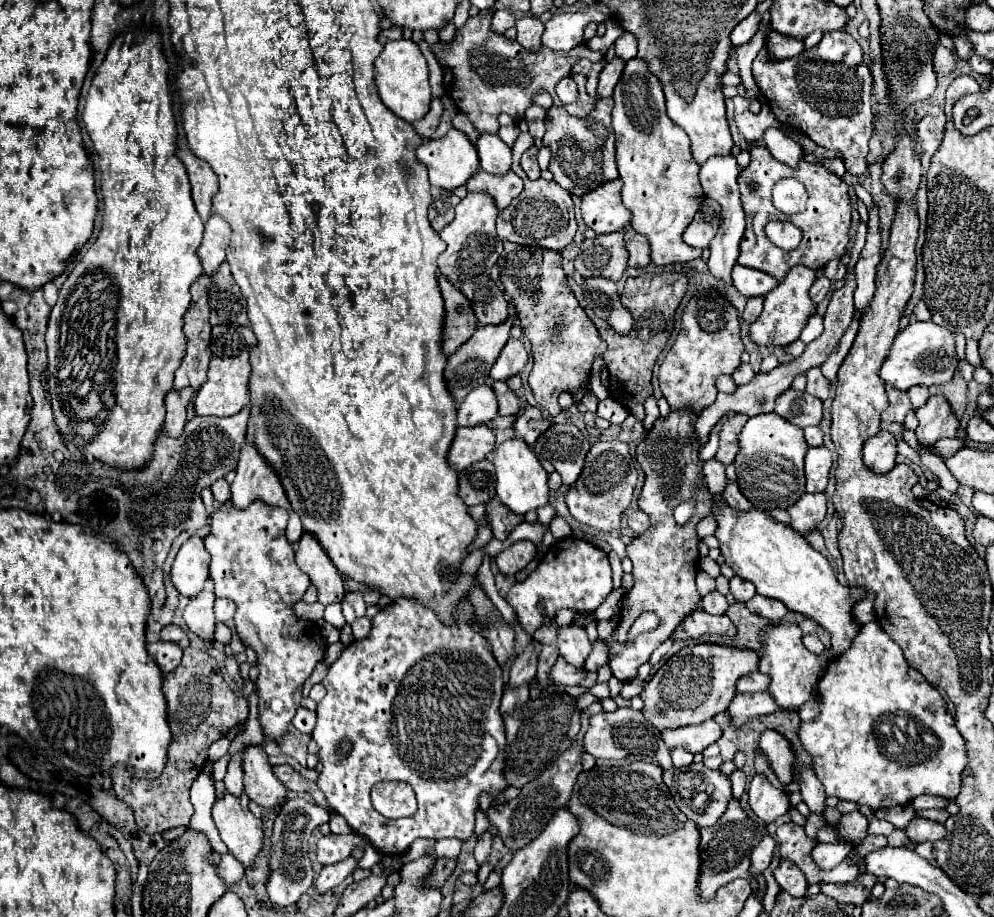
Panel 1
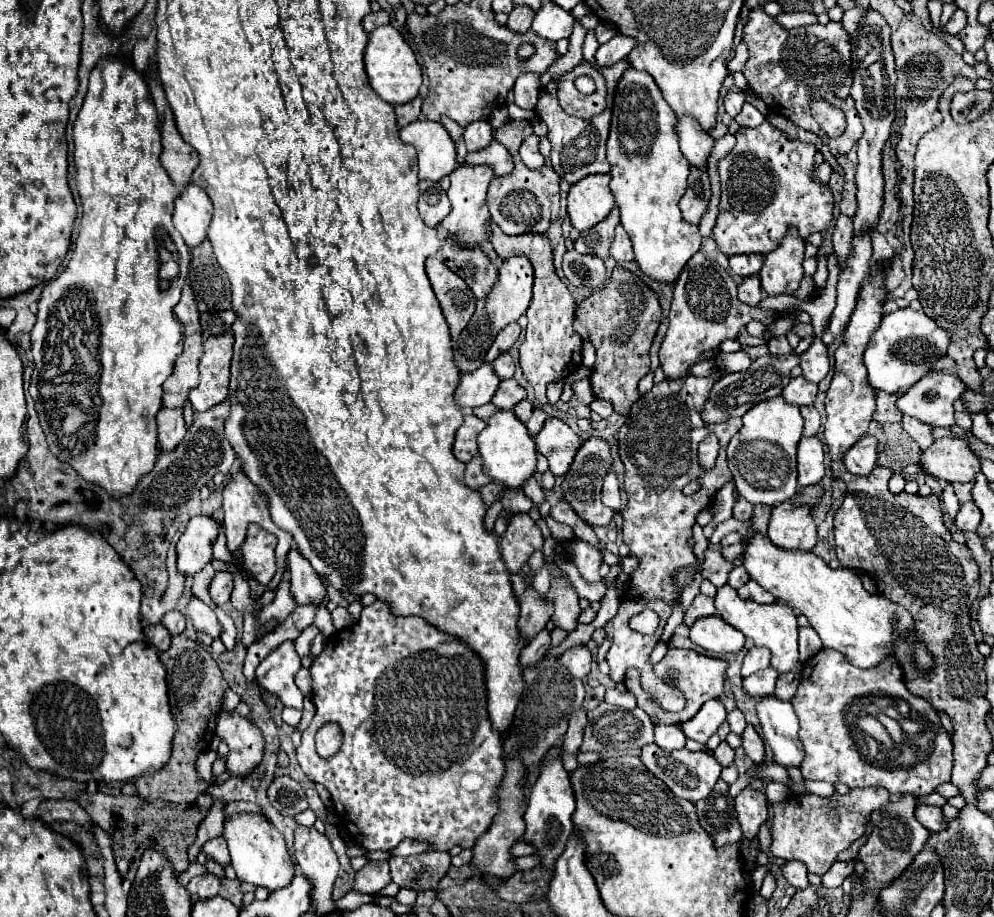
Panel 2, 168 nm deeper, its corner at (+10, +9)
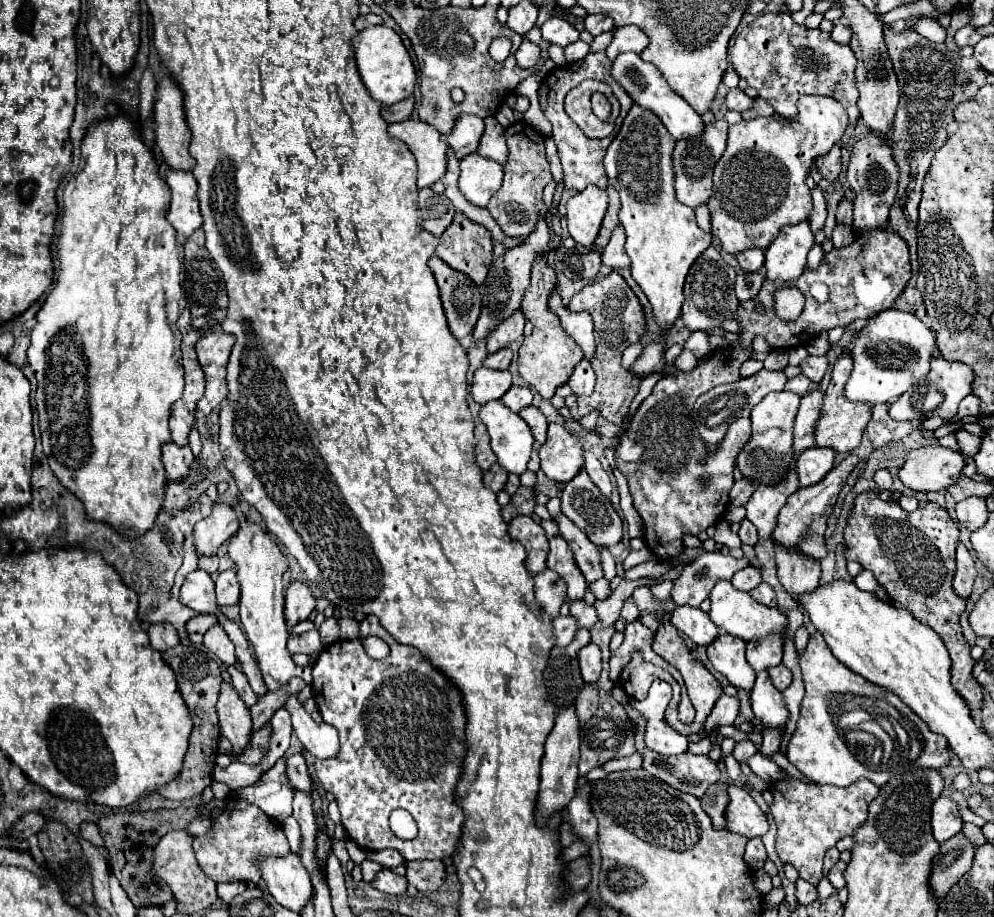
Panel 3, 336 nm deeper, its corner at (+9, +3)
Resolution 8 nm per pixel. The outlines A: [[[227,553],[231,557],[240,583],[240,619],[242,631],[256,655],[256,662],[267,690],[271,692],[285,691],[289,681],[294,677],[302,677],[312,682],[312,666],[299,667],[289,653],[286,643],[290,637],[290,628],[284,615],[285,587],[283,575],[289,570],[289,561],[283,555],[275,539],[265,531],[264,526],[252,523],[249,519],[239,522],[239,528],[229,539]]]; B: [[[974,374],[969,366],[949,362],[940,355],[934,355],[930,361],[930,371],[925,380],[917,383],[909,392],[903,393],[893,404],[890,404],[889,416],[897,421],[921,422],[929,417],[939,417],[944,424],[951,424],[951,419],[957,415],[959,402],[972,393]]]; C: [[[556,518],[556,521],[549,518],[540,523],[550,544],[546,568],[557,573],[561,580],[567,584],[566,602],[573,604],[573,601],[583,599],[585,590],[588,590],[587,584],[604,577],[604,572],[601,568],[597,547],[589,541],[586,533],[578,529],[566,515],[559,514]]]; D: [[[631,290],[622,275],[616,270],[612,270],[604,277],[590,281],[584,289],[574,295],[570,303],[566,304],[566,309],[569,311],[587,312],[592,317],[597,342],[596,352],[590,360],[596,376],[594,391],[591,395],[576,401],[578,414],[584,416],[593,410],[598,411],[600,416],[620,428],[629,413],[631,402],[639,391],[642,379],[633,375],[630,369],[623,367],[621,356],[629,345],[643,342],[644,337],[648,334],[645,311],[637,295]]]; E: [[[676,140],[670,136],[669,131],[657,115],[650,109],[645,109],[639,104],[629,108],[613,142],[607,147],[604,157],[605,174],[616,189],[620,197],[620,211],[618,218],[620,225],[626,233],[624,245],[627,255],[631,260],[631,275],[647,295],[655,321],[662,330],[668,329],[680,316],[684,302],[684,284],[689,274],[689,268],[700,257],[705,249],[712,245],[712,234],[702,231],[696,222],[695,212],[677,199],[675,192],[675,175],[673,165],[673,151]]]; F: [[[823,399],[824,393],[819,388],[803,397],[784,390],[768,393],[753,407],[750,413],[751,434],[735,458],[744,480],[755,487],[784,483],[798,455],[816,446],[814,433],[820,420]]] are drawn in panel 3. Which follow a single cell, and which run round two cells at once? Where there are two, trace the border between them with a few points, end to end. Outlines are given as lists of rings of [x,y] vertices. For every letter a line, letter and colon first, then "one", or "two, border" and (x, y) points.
A: one
B: one
C: two, border (556, 521), (560, 535), (572, 553), (578, 569), (588, 583)
D: one
E: one
F: two, border (800, 397), (793, 425), (792, 447), (795, 458)

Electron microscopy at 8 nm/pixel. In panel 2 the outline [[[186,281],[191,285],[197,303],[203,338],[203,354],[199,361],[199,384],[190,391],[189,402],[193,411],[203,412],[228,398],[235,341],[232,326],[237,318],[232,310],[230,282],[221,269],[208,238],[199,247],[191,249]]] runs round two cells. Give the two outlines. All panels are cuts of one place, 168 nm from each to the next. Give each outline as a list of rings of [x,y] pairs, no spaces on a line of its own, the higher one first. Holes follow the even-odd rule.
[[[208,238],[199,247],[191,249],[186,281],[191,285],[199,314],[232,310],[230,282]]]
[[[233,310],[204,312],[199,321],[202,328],[203,354],[199,361],[199,384],[189,393],[189,402],[195,412],[207,411],[228,398],[231,377],[231,360],[233,356],[233,323],[237,318]]]

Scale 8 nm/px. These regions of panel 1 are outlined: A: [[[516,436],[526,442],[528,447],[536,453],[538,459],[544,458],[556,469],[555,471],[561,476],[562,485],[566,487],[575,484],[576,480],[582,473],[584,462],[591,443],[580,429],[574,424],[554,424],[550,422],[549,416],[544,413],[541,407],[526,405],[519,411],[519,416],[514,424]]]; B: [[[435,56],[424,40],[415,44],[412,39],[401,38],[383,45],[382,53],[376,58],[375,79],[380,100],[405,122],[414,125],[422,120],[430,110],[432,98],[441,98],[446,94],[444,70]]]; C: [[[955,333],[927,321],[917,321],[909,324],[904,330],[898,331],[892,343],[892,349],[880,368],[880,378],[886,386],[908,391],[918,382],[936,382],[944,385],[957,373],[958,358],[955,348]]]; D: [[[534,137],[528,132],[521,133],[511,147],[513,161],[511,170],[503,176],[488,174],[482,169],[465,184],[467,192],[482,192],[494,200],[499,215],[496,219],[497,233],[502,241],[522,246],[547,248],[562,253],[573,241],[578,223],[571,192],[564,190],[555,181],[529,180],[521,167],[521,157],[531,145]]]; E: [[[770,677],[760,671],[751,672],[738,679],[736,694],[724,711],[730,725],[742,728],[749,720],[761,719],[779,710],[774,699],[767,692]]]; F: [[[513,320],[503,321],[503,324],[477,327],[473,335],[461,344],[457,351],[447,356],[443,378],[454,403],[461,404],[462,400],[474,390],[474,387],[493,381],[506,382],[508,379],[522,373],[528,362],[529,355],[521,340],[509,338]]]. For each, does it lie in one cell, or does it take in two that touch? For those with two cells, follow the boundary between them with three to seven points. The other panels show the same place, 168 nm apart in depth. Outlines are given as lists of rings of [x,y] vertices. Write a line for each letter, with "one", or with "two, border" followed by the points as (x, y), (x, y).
A: two, border (551, 423), (540, 435), (531, 446)
B: two, border (417, 43), (419, 51), (426, 61), (427, 80), (432, 97)
C: one
D: two, border (511, 170), (522, 180), (522, 188), (500, 214)
E: two, border (766, 690), (763, 689), (754, 693), (736, 693)
F: two, border (509, 338), (489, 369), (489, 379)

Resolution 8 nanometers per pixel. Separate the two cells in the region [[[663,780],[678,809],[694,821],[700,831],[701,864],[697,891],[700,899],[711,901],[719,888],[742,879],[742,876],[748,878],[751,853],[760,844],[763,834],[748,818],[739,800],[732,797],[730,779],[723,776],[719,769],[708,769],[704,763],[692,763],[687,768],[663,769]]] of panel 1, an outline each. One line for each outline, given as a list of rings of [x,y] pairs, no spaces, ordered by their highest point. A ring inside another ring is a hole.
[[[692,763],[687,768],[663,769],[663,780],[678,809],[694,821],[698,829],[715,826],[733,798],[729,777],[723,776],[719,769],[708,769],[704,763]]]
[[[733,797],[727,804],[725,814],[721,816],[715,826],[699,829],[701,864],[699,866],[697,891],[700,899],[711,901],[716,897],[719,888],[728,885],[733,880],[742,879],[742,876],[748,878],[748,868],[751,867],[751,853],[763,838],[763,834],[758,831],[755,823],[748,817],[748,814],[741,808],[739,800],[735,800]]]

